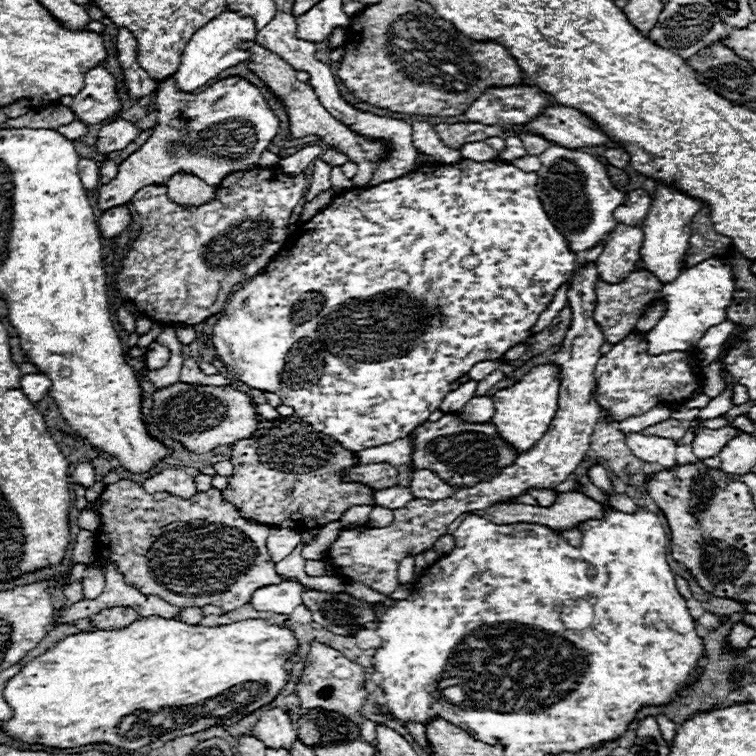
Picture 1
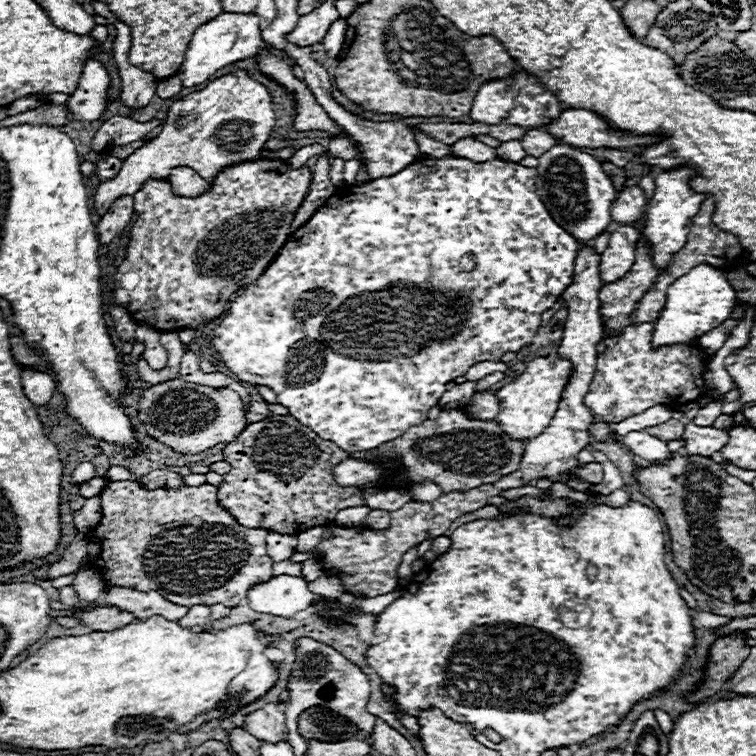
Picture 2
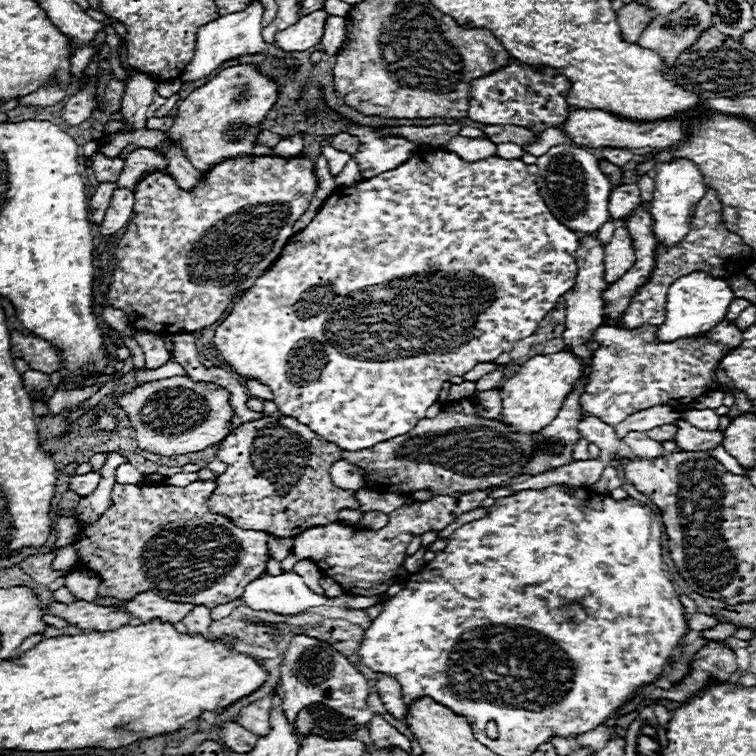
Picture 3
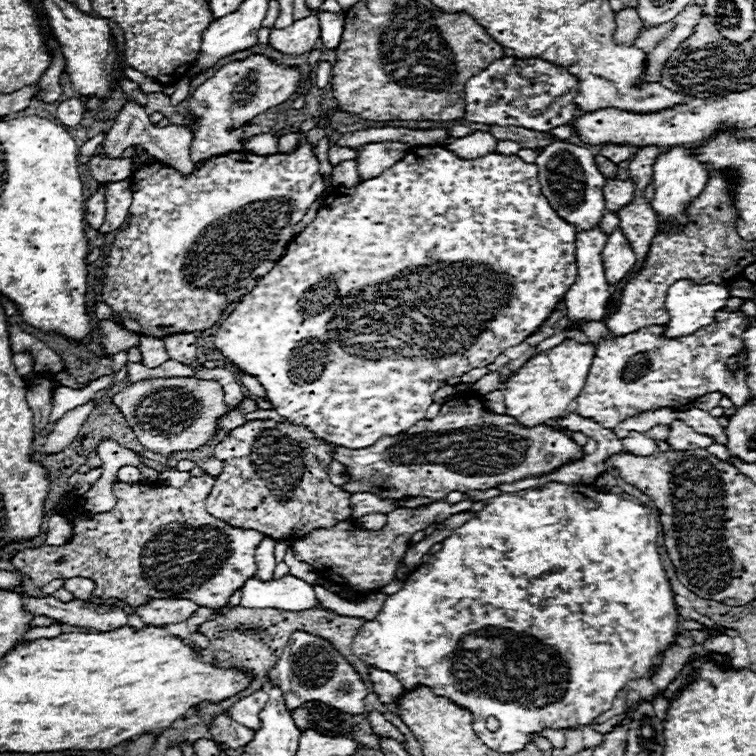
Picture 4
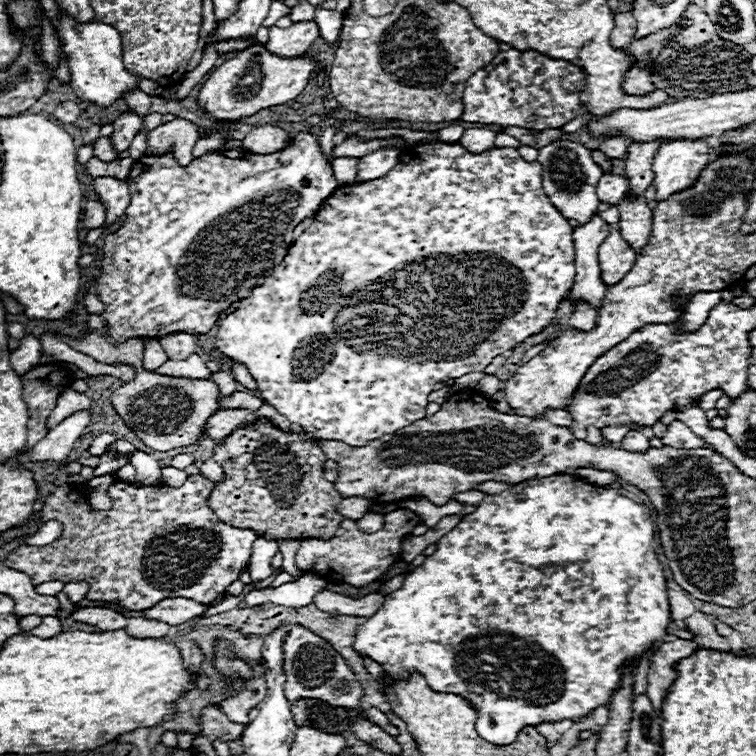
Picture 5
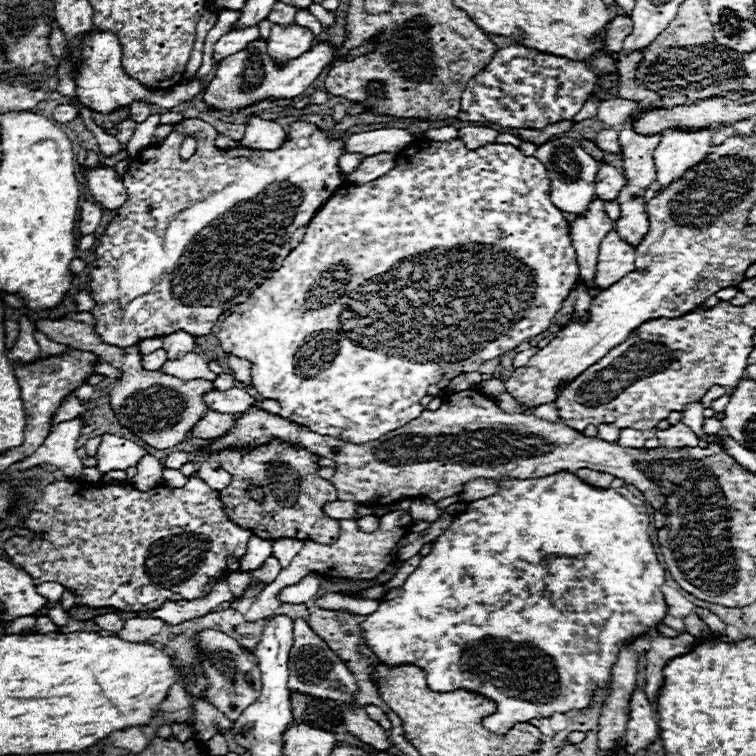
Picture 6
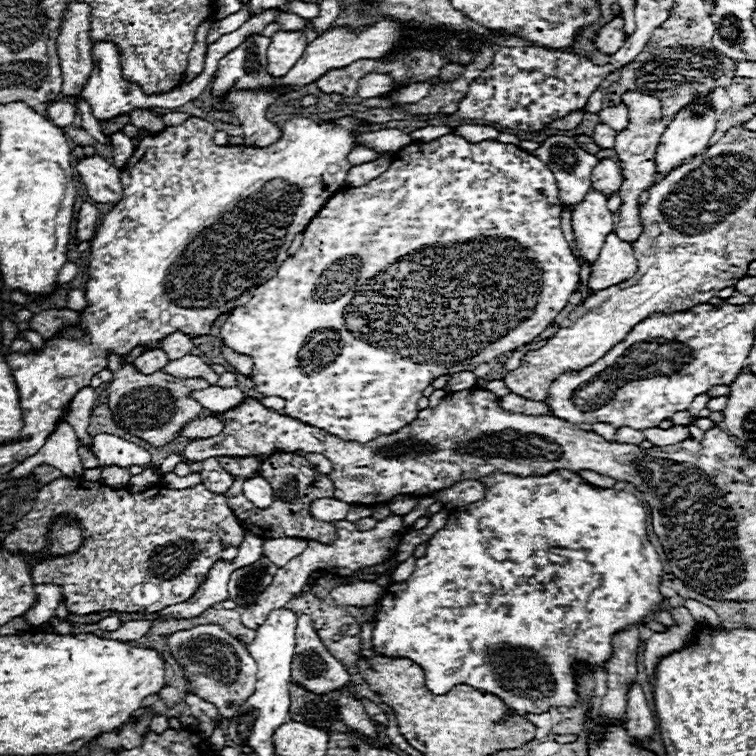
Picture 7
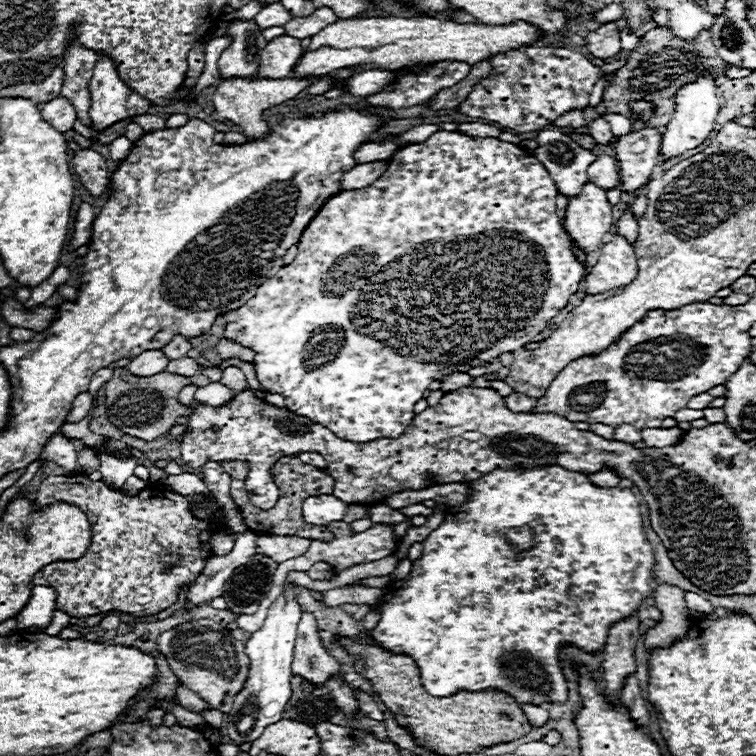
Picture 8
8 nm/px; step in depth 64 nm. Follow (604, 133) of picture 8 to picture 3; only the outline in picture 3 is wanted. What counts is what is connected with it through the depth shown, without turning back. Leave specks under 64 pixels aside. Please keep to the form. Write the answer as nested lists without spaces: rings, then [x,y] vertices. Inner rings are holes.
[[[604,148],[602,154],[608,162],[612,162],[616,166],[624,166],[634,156],[632,150],[626,150],[626,148]]]

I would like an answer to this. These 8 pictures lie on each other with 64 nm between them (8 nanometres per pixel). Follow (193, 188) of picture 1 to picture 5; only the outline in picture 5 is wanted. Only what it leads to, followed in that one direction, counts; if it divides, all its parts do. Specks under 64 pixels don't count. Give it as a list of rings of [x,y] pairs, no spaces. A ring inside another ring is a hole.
[[[128,110],[122,116],[118,116],[112,126],[114,126],[114,132],[110,134],[110,142],[114,144],[116,152],[120,154],[130,148],[134,136],[144,128],[144,118],[136,112]],[[175,119],[158,126],[158,128],[154,128],[154,130],[150,130],[150,132],[146,134],[148,154],[168,154],[168,152],[172,152],[172,156],[176,158],[176,162],[178,162],[180,166],[186,166],[186,164],[190,164],[190,160],[192,160],[192,148],[194,148],[194,144],[196,144],[198,136],[200,136],[200,134],[198,134],[198,126],[184,119]]]

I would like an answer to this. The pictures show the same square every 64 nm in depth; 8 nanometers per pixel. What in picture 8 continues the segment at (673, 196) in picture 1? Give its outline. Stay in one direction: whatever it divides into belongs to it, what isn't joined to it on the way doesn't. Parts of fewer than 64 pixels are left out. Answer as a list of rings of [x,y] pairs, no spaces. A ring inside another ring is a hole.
[[[700,76],[696,82],[680,88],[676,96],[676,112],[672,114],[672,120],[668,122],[666,132],[662,136],[660,144],[662,160],[670,160],[688,150],[698,148],[712,134],[716,112],[718,112],[718,98],[716,98],[716,82],[712,80],[712,76]]]

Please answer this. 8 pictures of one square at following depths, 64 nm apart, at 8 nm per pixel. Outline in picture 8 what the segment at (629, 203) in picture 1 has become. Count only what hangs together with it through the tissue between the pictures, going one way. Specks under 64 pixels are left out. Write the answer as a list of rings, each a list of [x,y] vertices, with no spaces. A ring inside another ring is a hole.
[[[596,156],[596,160],[588,168],[588,180],[604,190],[618,188],[620,172],[616,168],[616,160],[612,156]]]

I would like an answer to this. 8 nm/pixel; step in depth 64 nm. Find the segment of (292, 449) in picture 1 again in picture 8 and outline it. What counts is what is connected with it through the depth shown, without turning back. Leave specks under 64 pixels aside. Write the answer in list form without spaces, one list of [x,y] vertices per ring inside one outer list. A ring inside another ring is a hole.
[[[282,456],[274,466],[272,466],[272,476],[274,476],[274,484],[278,486],[278,502],[274,508],[270,510],[260,510],[256,506],[252,506],[252,502],[246,496],[244,490],[244,478],[248,472],[248,462],[240,462],[240,460],[224,460],[220,462],[220,466],[232,476],[232,488],[230,488],[230,496],[234,500],[234,504],[240,510],[240,516],[244,518],[244,524],[248,526],[248,530],[256,532],[256,534],[270,534],[270,536],[300,536],[300,538],[308,538],[308,540],[332,540],[332,532],[328,530],[328,526],[314,526],[308,524],[302,518],[302,504],[306,498],[310,496],[322,496],[322,494],[332,494],[334,490],[334,480],[330,474],[326,474],[326,470],[318,470],[312,468],[308,464],[304,464],[298,456]]]

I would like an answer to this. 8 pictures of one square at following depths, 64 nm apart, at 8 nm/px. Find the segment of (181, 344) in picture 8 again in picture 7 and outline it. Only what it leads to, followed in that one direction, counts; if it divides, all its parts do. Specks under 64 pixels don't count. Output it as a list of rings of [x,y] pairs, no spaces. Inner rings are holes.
[[[174,332],[162,340],[162,350],[166,352],[166,356],[170,360],[178,360],[178,358],[186,356],[192,348],[194,348],[192,338],[184,332]]]

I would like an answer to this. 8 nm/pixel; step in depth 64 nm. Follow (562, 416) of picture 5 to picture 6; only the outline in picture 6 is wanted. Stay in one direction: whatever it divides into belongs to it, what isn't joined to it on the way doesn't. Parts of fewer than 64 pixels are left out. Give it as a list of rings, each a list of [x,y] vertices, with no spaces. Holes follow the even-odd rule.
[[[546,404],[546,406],[534,408],[534,410],[530,410],[530,412],[536,414],[536,416],[540,416],[540,418],[544,418],[544,420],[548,420],[548,422],[562,422],[562,418],[558,416],[558,410],[556,410],[554,404]]]

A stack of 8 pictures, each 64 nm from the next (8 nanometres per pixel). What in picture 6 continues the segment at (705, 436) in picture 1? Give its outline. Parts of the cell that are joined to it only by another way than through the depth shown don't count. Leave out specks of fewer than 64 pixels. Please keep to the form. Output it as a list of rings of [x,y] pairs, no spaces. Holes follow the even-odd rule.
[[[682,422],[670,426],[668,430],[660,430],[654,434],[658,440],[660,440],[660,446],[664,448],[694,448],[698,446],[698,436]]]

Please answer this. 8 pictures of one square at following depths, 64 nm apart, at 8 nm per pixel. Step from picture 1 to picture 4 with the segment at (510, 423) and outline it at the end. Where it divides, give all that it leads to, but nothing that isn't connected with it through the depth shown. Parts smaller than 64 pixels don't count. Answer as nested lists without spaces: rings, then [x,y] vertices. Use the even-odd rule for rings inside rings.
[[[564,340],[562,344],[546,350],[538,356],[532,356],[508,382],[504,384],[504,404],[506,414],[516,418],[522,426],[534,428],[538,424],[548,424],[556,416],[564,414],[574,398],[580,394],[588,368],[594,358],[594,344],[580,344],[576,340]]]

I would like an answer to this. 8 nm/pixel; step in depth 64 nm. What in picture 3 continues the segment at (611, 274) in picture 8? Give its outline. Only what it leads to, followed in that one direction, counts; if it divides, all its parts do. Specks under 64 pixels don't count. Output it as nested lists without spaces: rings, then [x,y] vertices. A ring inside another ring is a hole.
[[[626,226],[614,230],[612,240],[604,248],[604,280],[612,284],[620,276],[624,276],[634,264],[632,236]]]

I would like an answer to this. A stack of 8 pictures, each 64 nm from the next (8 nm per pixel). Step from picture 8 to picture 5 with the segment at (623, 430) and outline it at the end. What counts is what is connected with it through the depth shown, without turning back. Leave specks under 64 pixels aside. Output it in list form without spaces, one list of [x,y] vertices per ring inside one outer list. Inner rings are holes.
[[[630,430],[626,434],[626,438],[620,442],[620,448],[624,450],[632,450],[632,452],[646,452],[650,448],[650,440],[638,432],[638,430]]]

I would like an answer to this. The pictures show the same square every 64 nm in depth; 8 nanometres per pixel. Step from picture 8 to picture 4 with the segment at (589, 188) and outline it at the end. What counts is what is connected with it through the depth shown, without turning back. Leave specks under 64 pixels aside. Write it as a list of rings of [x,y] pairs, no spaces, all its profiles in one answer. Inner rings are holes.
[[[592,228],[588,232],[576,234],[576,264],[578,264],[578,278],[576,284],[566,292],[564,302],[568,308],[568,320],[572,324],[588,322],[588,320],[602,320],[606,316],[606,304],[608,304],[608,282],[604,278],[604,266],[602,266],[602,248],[606,244],[606,238],[600,228]]]

